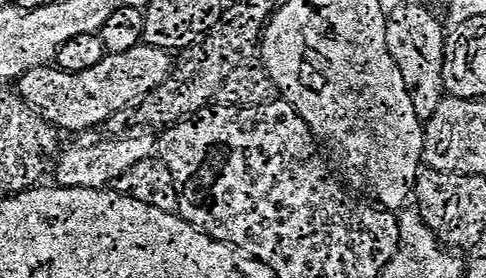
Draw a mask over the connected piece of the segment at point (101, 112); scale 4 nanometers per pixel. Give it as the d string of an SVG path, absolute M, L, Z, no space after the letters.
M140 43L127 53L104 56L102 62L93 66L93 70L62 72L58 66L29 70L29 74L25 74L18 80L17 91L28 107L56 129L62 130L64 133L66 133L65 131L87 132L90 128L105 123L110 116L125 111L127 107L130 109L132 106L138 105L140 100L145 99L149 93L161 87L173 71L173 60L167 56L170 55L164 49L151 48L147 44Z

